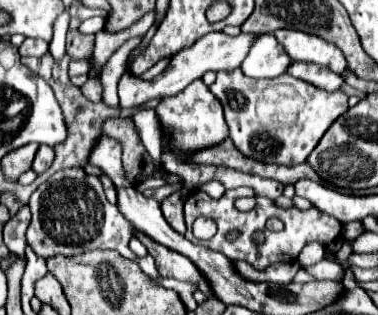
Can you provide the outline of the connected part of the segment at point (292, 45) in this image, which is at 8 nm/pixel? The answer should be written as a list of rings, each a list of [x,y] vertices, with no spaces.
[[[275,30],[273,34],[295,62],[311,62],[311,64],[327,66],[335,74],[341,74],[347,68],[347,60],[343,52],[335,44],[325,42],[319,36],[299,30]]]

